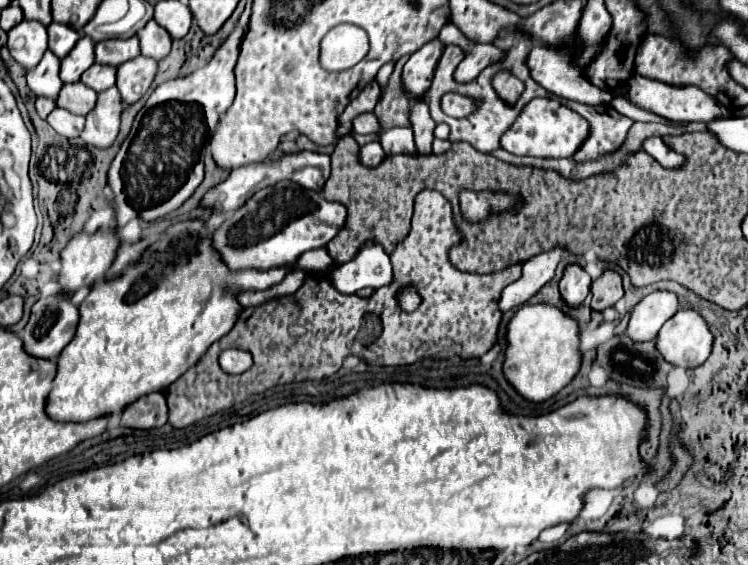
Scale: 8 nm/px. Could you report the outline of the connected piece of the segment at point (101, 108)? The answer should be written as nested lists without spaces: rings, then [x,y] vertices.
[[[116,86],[98,94],[98,102],[94,110],[86,116],[86,126],[80,138],[96,148],[110,148],[110,144],[118,136],[122,110],[124,110],[124,102]]]

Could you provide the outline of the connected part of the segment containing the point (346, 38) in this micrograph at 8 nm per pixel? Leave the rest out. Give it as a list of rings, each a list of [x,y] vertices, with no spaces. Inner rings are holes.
[[[340,24],[322,40],[320,64],[326,70],[348,70],[368,54],[368,36],[362,28]]]

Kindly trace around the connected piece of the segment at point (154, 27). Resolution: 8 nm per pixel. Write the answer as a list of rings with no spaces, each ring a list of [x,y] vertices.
[[[150,20],[150,22],[138,32],[138,40],[140,40],[142,56],[154,58],[154,60],[162,60],[164,56],[168,56],[170,44],[172,44],[170,34],[168,34],[160,24],[156,24],[154,20]]]

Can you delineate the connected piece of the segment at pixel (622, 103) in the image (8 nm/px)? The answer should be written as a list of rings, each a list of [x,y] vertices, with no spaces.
[[[616,95],[616,96],[614,96],[614,98],[613,98],[613,100],[611,101],[610,105],[611,105],[618,113],[620,113],[620,114],[622,114],[622,115],[624,115],[624,116],[626,116],[626,117],[632,119],[633,121],[671,123],[672,125],[675,125],[675,126],[677,126],[677,127],[684,125],[684,124],[677,124],[677,123],[670,122],[670,121],[668,121],[668,120],[666,120],[666,119],[664,119],[664,118],[662,118],[662,117],[660,117],[660,116],[658,116],[658,115],[656,115],[656,114],[654,114],[654,113],[648,112],[648,111],[646,111],[646,110],[640,108],[639,106],[637,106],[637,105],[631,103],[631,102],[629,101],[629,99],[628,99],[628,98],[625,98],[625,97],[626,97],[625,95]]]

